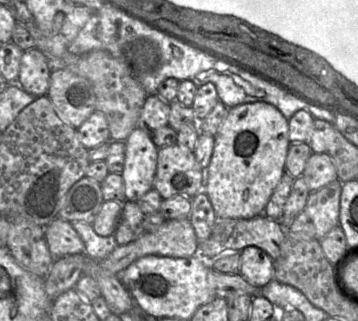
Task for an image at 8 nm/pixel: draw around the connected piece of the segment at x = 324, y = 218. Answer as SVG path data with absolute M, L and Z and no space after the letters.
M335 181L309 193L305 212L315 228L315 239L321 240L339 225L342 182Z

